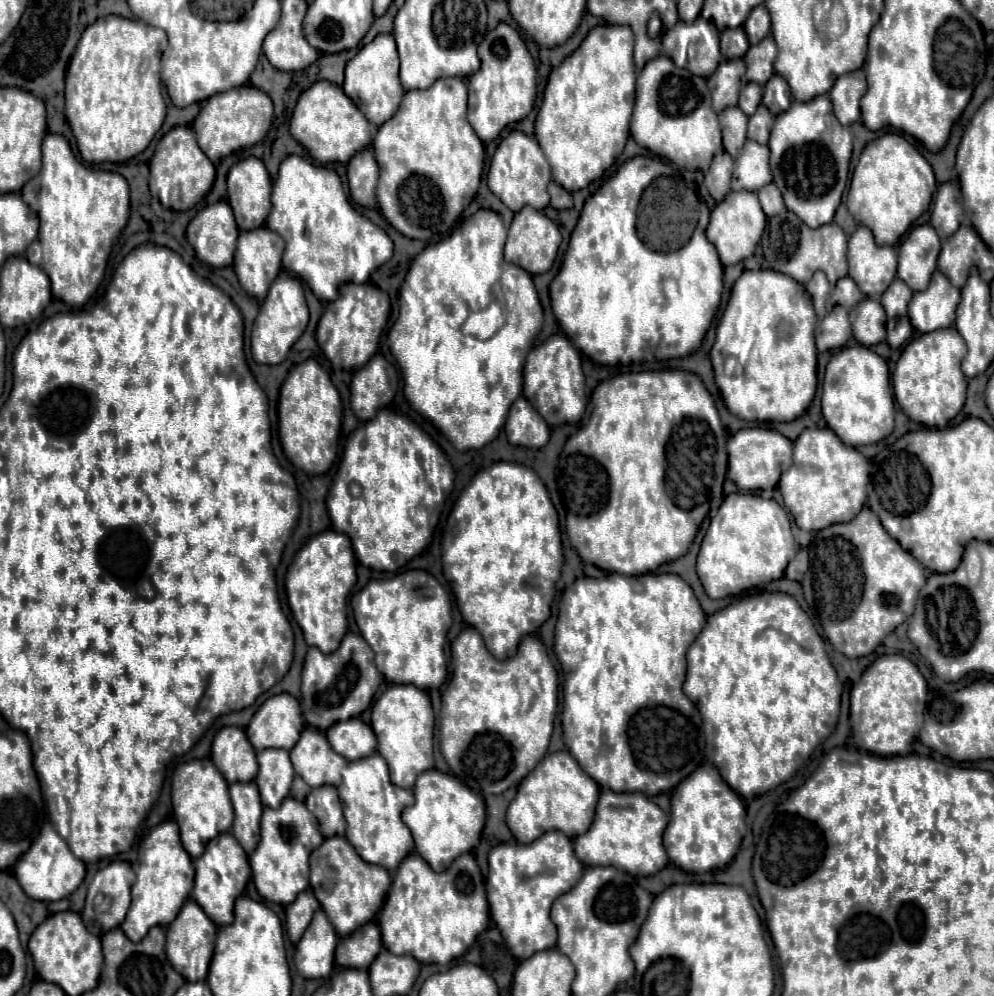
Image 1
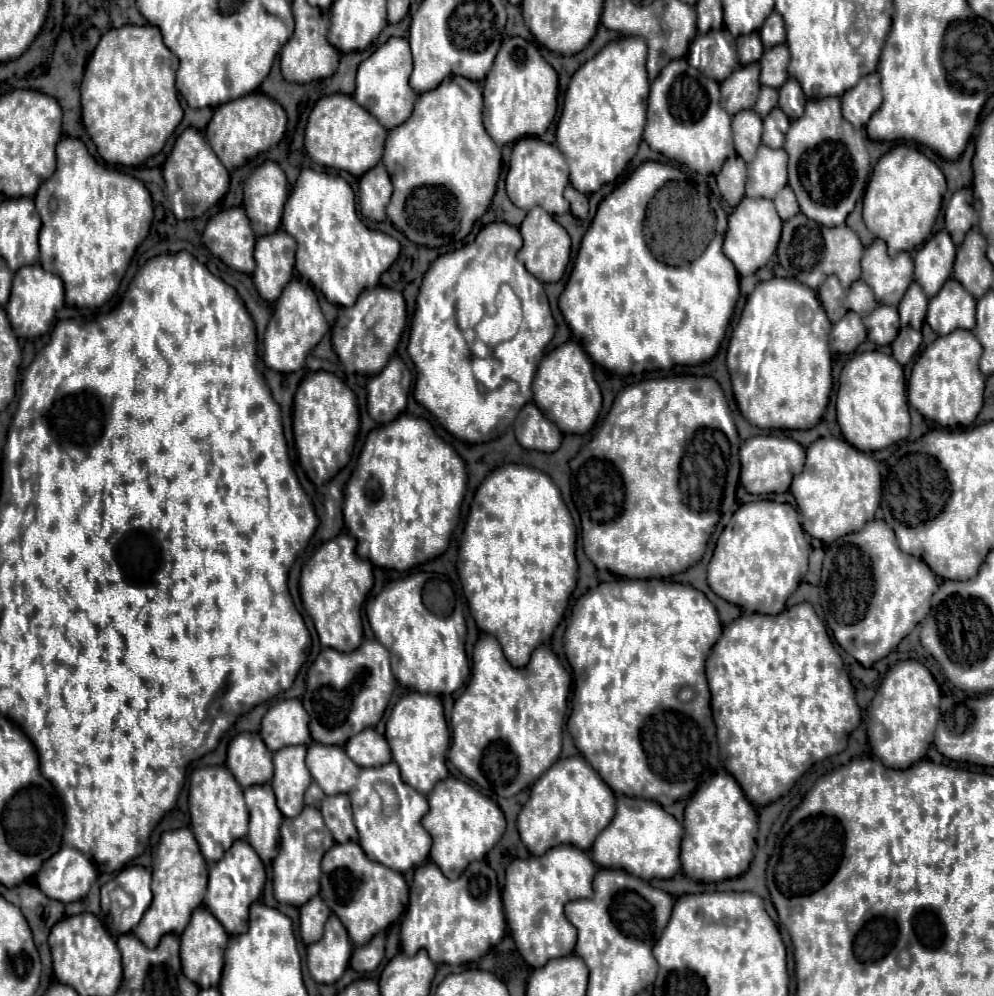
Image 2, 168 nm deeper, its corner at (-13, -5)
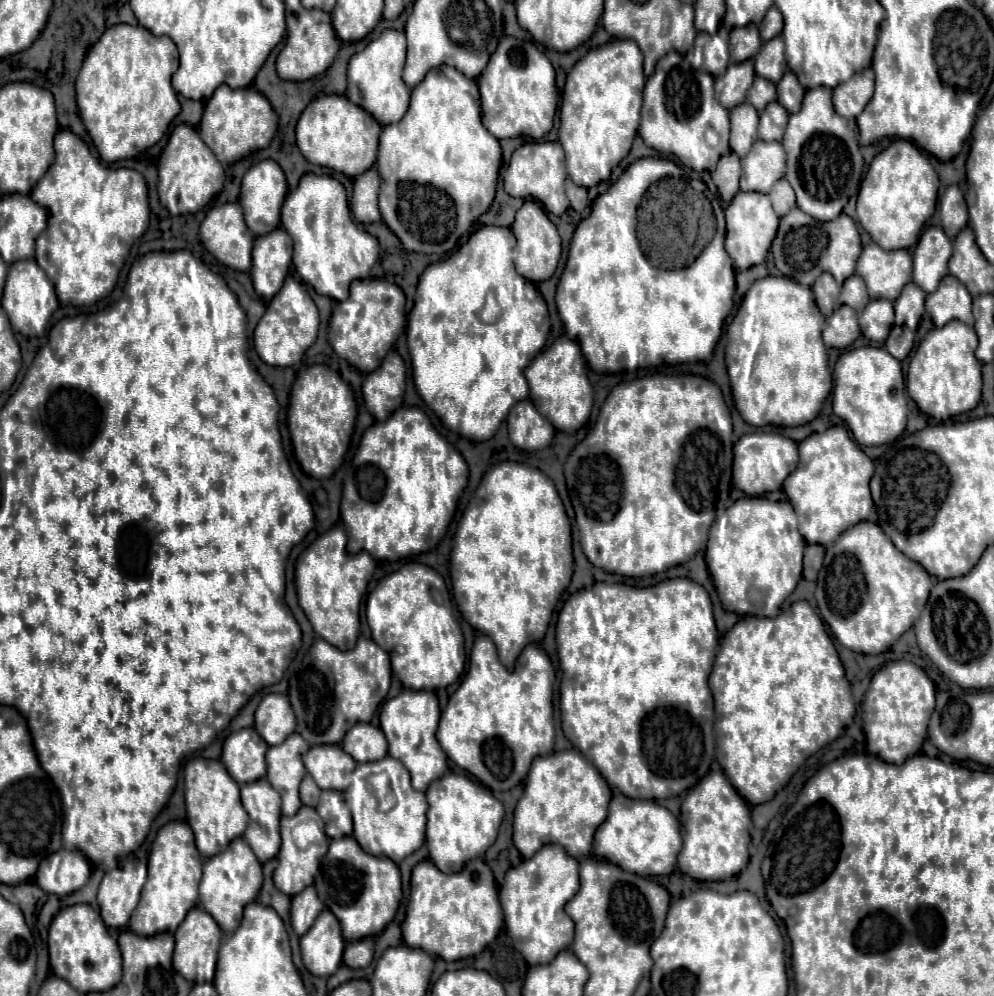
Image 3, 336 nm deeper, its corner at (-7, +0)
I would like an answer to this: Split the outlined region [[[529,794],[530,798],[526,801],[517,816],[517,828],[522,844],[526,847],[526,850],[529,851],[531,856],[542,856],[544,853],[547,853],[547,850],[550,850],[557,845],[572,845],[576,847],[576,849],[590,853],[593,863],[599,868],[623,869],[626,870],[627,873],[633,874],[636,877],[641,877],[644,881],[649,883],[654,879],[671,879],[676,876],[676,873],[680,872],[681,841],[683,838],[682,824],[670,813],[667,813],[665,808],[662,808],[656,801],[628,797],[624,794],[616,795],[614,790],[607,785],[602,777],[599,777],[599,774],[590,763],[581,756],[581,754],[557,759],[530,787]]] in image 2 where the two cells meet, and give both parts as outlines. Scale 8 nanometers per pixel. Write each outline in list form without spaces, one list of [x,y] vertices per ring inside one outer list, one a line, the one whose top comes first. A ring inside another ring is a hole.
[[[575,755],[557,759],[529,789],[530,798],[519,811],[517,828],[522,844],[531,856],[542,856],[557,845],[572,845],[576,849],[590,853],[596,837],[612,822],[615,814],[616,794],[599,777],[595,769],[584,759]]]
[[[616,795],[615,814],[594,840],[590,850],[599,868],[623,869],[646,882],[671,879],[680,872],[682,824],[656,801]]]

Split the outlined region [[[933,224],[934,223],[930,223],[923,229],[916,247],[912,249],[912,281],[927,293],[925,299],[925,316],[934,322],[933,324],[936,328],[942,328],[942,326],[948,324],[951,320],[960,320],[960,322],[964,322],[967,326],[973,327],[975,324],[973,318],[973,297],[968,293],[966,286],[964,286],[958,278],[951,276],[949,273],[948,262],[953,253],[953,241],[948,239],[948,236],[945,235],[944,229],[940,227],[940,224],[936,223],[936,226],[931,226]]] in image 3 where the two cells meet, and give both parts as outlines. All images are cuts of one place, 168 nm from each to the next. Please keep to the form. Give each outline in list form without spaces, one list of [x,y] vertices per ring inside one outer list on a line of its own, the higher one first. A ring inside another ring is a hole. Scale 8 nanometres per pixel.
[[[930,223],[923,229],[916,247],[912,249],[912,281],[926,293],[935,292],[940,285],[940,281],[949,273],[948,262],[953,253],[953,241],[948,239],[948,236],[945,235],[944,229],[940,227],[940,224],[936,223],[936,226],[931,226],[933,224],[934,223]]]
[[[947,273],[935,292],[927,293],[925,316],[929,317],[936,328],[951,320],[960,320],[973,327],[973,297],[958,278]]]

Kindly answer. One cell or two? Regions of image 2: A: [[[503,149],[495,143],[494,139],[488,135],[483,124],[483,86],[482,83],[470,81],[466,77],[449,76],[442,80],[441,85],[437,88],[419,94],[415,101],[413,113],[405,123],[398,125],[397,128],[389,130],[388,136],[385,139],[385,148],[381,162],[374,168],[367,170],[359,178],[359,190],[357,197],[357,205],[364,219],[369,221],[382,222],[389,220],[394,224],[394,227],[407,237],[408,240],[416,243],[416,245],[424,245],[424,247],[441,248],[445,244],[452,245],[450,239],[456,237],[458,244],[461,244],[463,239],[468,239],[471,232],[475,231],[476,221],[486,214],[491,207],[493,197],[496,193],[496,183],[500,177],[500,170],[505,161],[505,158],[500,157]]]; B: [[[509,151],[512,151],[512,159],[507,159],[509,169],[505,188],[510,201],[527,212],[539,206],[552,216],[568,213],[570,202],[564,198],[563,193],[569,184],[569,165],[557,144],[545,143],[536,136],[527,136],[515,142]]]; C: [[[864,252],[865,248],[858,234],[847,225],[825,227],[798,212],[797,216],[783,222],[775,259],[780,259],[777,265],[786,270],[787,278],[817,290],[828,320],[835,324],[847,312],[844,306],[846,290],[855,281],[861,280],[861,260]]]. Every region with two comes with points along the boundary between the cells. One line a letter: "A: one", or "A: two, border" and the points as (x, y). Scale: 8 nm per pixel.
A: two, border (381, 161), (385, 166), (385, 171), (392, 185), (391, 196), (385, 209), (387, 219)
B: one
C: two, border (817, 290), (825, 279), (832, 274), (845, 291)

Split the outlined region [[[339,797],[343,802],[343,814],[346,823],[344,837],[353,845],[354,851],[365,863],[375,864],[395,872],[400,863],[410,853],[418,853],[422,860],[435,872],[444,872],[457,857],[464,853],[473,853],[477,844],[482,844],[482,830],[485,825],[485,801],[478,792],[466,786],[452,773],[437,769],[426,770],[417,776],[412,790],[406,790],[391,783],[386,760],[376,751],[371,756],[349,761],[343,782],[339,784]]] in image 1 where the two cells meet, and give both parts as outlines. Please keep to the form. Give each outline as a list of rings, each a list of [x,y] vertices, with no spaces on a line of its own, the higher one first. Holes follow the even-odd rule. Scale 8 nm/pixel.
[[[378,751],[355,762],[349,761],[337,790],[343,802],[346,840],[365,863],[395,872],[401,861],[415,852],[413,836],[401,819],[404,808],[414,801],[413,791],[391,783],[386,760]]]
[[[435,768],[417,776],[412,791],[414,801],[404,808],[401,819],[413,836],[415,852],[432,870],[444,872],[461,854],[473,853],[473,848],[482,844],[486,805],[481,794],[466,786],[452,773],[445,774]]]

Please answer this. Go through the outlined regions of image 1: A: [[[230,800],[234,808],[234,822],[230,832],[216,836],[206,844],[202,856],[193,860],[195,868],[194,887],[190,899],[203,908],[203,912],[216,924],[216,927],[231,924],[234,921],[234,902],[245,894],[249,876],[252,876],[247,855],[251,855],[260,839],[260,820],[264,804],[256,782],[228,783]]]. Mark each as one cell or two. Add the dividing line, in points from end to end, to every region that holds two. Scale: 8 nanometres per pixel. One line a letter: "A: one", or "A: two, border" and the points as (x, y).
A: two, border (229, 832), (237, 843), (247, 854)

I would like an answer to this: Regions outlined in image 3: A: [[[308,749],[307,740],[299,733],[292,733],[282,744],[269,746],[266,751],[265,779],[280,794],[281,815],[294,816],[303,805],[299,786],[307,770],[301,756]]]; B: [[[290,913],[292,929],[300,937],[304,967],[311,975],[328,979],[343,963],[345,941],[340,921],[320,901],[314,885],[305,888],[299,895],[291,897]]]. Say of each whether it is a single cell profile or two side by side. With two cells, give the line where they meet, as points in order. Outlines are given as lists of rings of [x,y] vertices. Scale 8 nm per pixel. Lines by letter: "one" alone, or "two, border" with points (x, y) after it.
A: one
B: two, border (325, 907), (314, 922), (301, 937)

